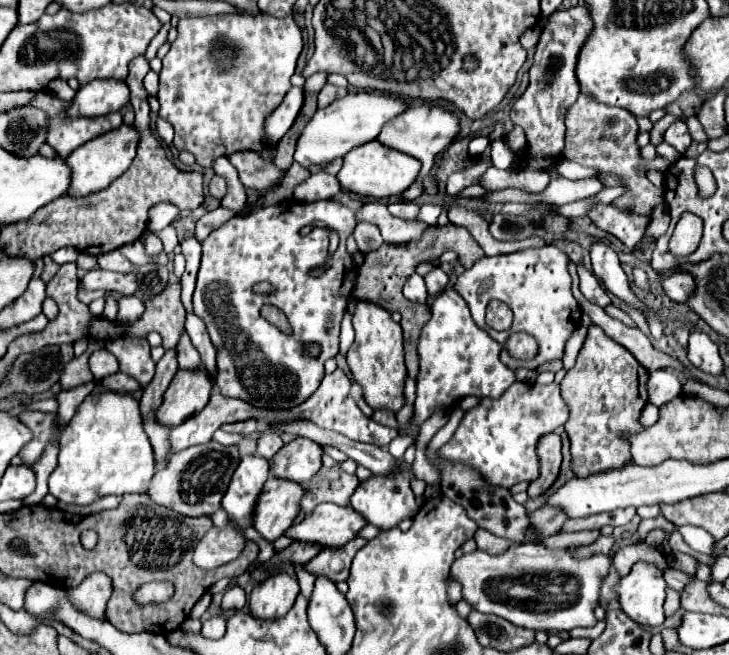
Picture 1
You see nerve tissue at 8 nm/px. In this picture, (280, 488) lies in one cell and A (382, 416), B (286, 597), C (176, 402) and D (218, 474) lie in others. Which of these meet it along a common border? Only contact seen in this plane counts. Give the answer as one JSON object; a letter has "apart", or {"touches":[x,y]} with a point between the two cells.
{"A":"apart","B":"apart","C":"apart","D":"apart"}

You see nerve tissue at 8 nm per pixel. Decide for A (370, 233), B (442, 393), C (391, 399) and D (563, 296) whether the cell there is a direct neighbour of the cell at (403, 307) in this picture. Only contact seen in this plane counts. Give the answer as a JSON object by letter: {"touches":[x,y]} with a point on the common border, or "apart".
{"A":{"touches":[373,249]},"B":{"touches":[418,342]},"C":{"touches":[404,349]},"D":{"touches":[474,262]}}

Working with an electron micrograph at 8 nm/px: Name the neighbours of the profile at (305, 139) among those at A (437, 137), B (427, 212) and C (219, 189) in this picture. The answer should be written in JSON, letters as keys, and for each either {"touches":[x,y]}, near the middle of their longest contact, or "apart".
{"A":{"touches":[391,119]},"B":"apart","C":"apart"}

